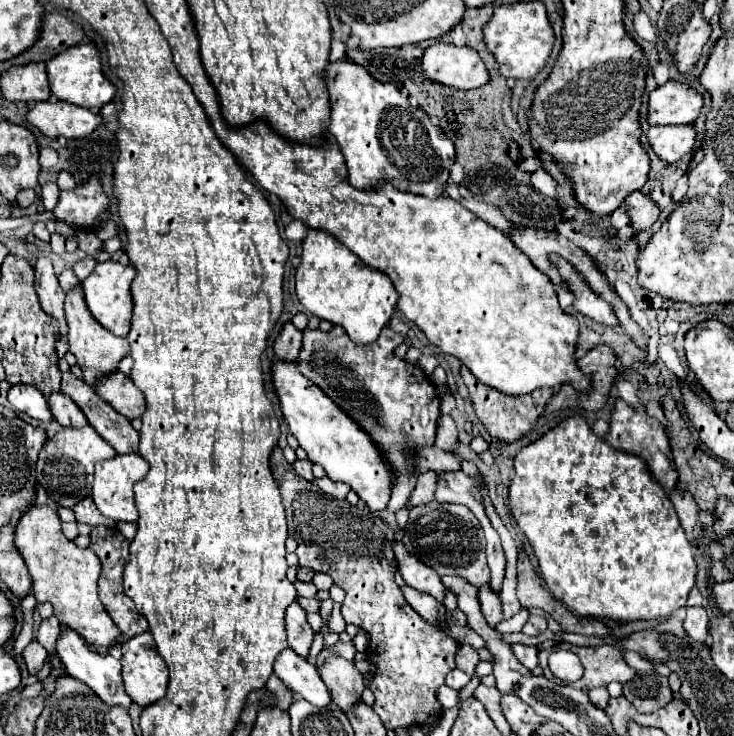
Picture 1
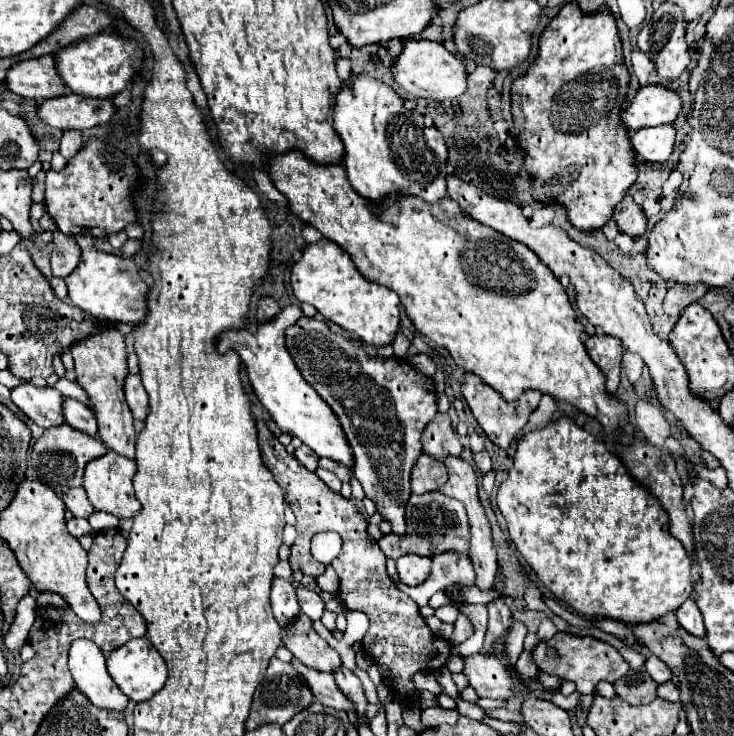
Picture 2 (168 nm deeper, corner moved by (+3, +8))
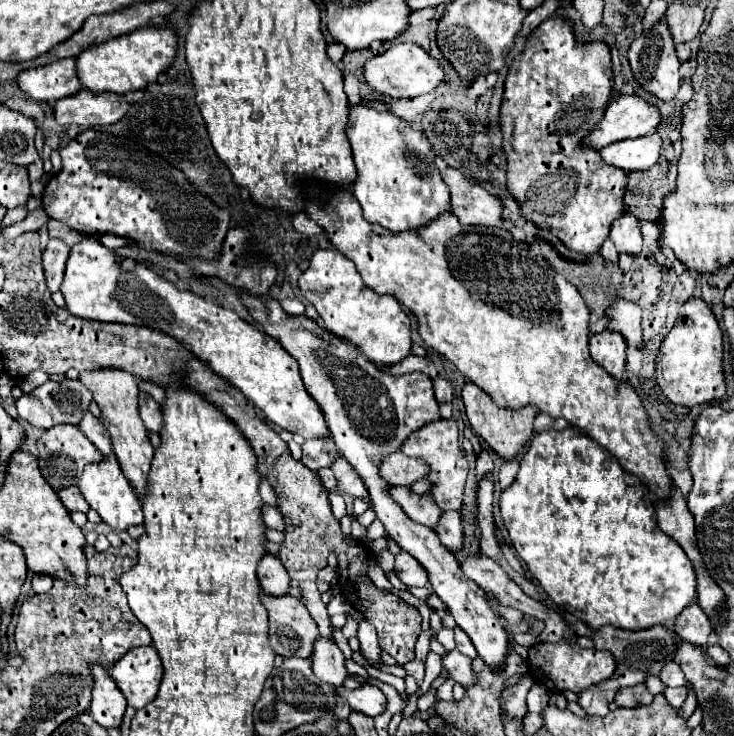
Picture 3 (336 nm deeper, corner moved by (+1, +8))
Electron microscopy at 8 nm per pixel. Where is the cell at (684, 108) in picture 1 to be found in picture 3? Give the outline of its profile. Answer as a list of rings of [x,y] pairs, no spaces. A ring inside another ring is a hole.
[[[636,94],[620,96],[610,102],[602,122],[586,136],[586,144],[600,150],[618,140],[654,134],[660,122],[660,110],[644,98]]]

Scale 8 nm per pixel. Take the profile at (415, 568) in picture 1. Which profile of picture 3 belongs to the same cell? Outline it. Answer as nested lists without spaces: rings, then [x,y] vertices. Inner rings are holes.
[[[400,552],[396,556],[396,576],[406,584],[406,586],[424,586],[426,584],[426,570],[422,568],[422,564],[412,558],[406,552]]]

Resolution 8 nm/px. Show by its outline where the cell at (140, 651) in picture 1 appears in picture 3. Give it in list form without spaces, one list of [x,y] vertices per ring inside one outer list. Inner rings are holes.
[[[154,646],[134,648],[114,662],[110,676],[128,700],[128,706],[140,710],[156,698],[164,676],[164,666]]]

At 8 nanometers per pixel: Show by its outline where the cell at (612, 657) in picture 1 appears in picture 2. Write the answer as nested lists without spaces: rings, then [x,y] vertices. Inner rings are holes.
[[[558,632],[554,638],[540,642],[534,648],[532,656],[534,656],[538,670],[542,670],[546,674],[554,674],[562,680],[572,680],[580,694],[594,694],[594,688],[600,680],[616,682],[630,670],[628,662],[620,656],[620,652],[614,646],[610,646],[608,642],[602,642],[598,638],[592,638],[592,636],[570,636],[570,634]],[[550,648],[554,648],[558,652],[558,658],[548,658]]]

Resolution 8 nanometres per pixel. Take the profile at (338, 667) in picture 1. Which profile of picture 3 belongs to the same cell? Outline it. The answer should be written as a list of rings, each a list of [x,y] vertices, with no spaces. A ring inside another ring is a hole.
[[[262,592],[262,602],[270,618],[270,646],[280,656],[312,658],[318,640],[318,626],[306,606],[294,596],[270,598]]]

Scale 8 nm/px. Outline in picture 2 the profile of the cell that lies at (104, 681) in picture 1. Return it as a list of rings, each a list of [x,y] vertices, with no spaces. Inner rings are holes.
[[[76,640],[70,646],[70,672],[76,686],[88,700],[102,708],[124,712],[128,696],[114,684],[106,670],[106,656],[92,640]]]

